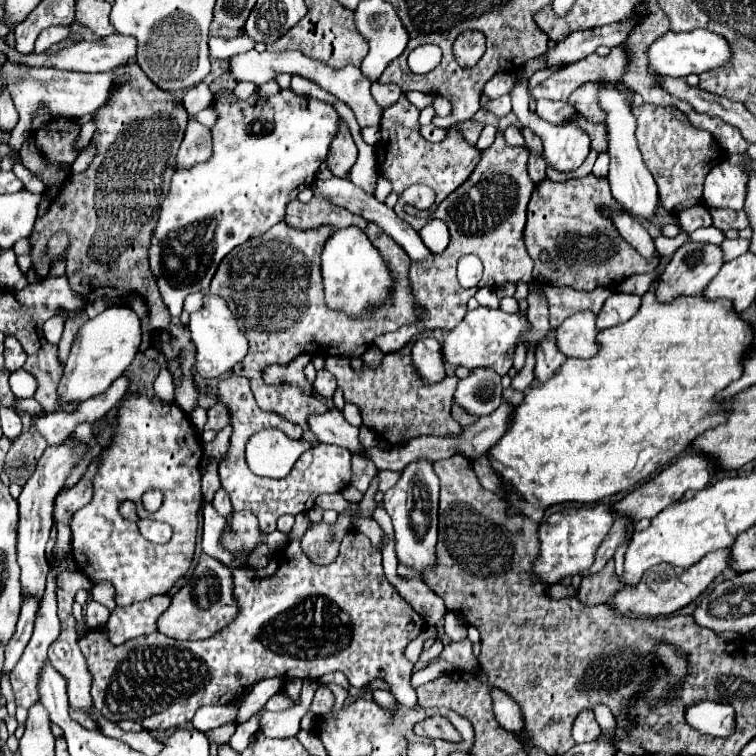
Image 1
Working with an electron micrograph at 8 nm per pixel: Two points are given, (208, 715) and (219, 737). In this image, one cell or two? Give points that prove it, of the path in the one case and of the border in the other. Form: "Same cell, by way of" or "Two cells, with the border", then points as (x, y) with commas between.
Two cells, with the border (206, 733), (208, 733), (209, 730), (214, 730), (215, 728), (224, 726), (225, 724), (236, 724)

